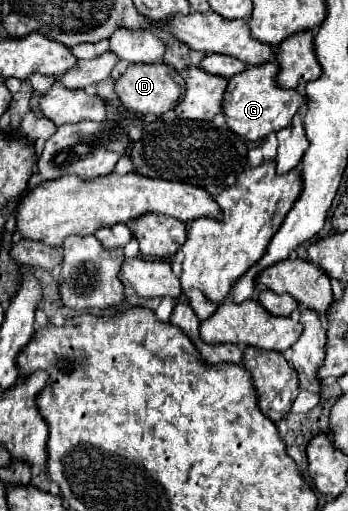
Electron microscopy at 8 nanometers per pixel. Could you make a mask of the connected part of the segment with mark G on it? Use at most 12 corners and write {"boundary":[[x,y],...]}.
{"boundary":[[277,64],[229,78],[229,128],[257,142],[307,104],[277,86]]}

